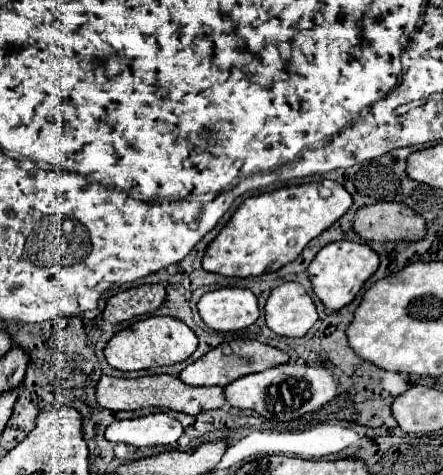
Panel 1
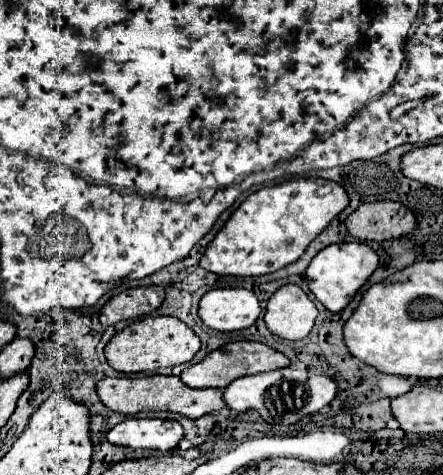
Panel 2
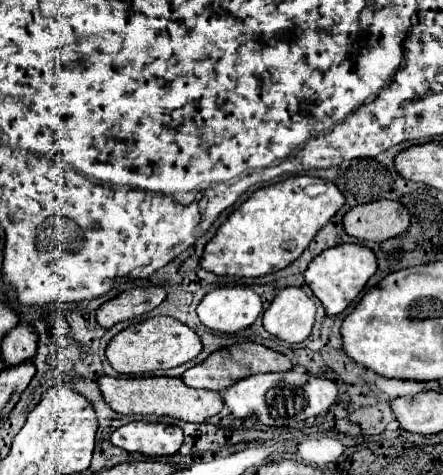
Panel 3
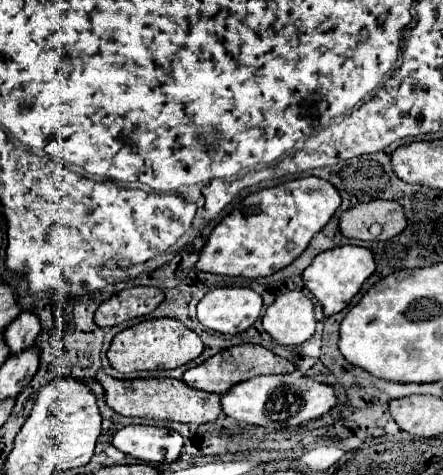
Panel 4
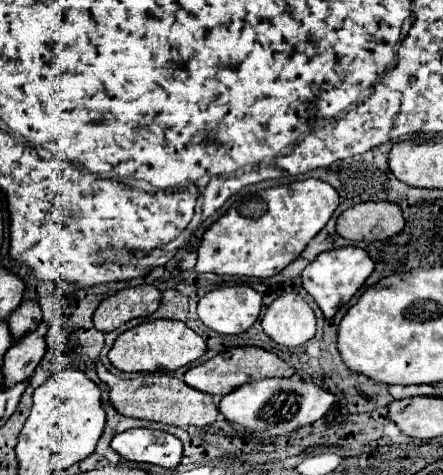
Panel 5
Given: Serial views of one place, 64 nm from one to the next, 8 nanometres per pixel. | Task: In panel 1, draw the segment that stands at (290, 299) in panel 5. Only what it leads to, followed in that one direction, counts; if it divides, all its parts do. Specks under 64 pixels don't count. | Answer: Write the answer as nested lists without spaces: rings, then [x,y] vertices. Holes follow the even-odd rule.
[[[300,282],[274,288],[264,310],[268,328],[280,336],[304,336],[318,320],[316,306]]]

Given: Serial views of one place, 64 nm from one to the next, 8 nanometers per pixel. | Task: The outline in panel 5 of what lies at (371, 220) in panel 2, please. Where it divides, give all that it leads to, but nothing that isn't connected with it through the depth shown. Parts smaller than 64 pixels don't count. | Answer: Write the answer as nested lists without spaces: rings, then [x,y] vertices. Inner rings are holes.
[[[362,202],[338,216],[336,230],[348,240],[386,240],[404,228],[402,210],[394,202]]]

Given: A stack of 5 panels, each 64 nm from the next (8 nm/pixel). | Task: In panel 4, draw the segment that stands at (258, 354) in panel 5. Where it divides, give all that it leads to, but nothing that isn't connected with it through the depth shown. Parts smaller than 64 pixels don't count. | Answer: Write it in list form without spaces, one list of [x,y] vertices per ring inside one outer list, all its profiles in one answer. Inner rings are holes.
[[[240,344],[240,346],[232,346],[228,350],[222,350],[218,354],[214,354],[212,358],[208,358],[206,362],[202,362],[200,366],[188,368],[182,376],[182,380],[198,390],[208,390],[208,392],[216,392],[216,394],[224,394],[228,392],[234,384],[244,382],[248,378],[254,378],[258,374],[286,374],[292,372],[294,364],[288,362],[282,356],[276,356],[274,352],[266,350],[264,346],[258,344]]]

